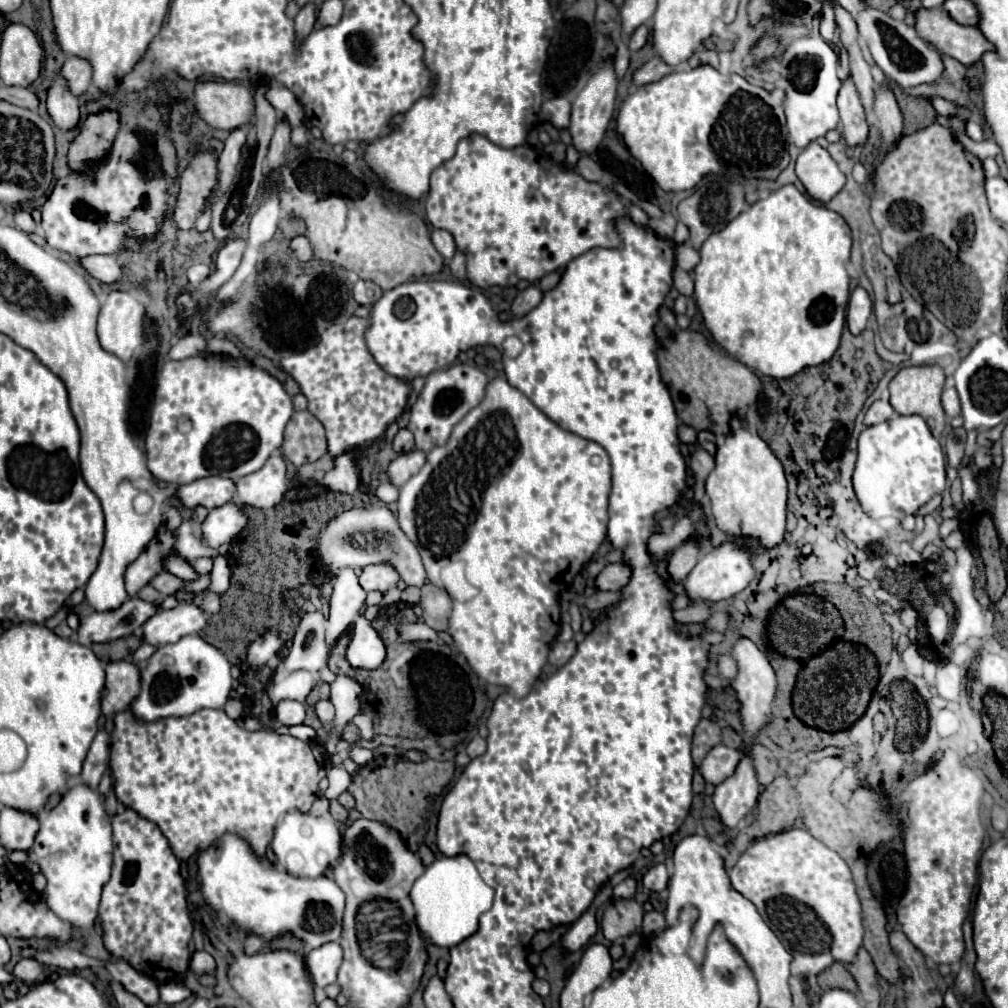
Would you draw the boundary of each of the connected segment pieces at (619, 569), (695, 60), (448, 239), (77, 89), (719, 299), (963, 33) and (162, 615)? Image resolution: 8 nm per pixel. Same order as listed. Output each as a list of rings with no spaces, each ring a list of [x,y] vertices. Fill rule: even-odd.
[[[621,562],[619,564],[609,564],[595,578],[595,586],[597,586],[597,590],[619,592],[629,582],[629,576],[631,576],[629,566],[621,564]]]
[[[697,50],[691,58],[689,58],[689,66],[695,68],[695,66],[701,66],[701,64],[709,64],[713,68],[719,68],[719,60],[717,60],[717,52],[713,50]]]
[[[433,230],[431,240],[433,240],[435,248],[441,252],[441,256],[443,256],[445,260],[451,260],[451,258],[453,258],[453,254],[455,254],[457,248],[455,248],[453,236],[451,236],[447,230]]]
[[[67,56],[63,68],[61,68],[61,76],[65,76],[71,92],[75,96],[83,96],[93,80],[93,66],[89,60],[79,58],[79,56]]]
[[[787,184],[787,186],[771,192],[765,200],[757,200],[755,204],[751,204],[747,208],[747,212],[741,212],[737,218],[733,218],[721,232],[715,232],[713,236],[709,236],[705,240],[705,244],[701,246],[699,254],[703,254],[703,256],[695,268],[695,300],[697,300],[697,306],[703,314],[705,326],[709,328],[713,340],[721,348],[725,348],[733,358],[737,358],[751,370],[761,372],[765,376],[789,378],[807,366],[817,366],[817,364],[827,362],[835,354],[841,332],[843,332],[843,324],[845,324],[845,308],[847,308],[849,294],[851,294],[849,292],[849,274],[845,268],[845,264],[849,262],[849,254],[851,254],[851,230],[849,230],[847,222],[843,220],[843,216],[839,216],[835,210],[829,210],[827,206],[811,202],[793,184]]]
[[[921,8],[915,28],[925,42],[957,58],[967,68],[977,64],[985,52],[995,50],[977,26],[957,24],[941,8]]]
[[[179,602],[171,610],[159,610],[145,622],[143,638],[149,644],[171,644],[183,636],[199,634],[207,626],[207,614],[193,602]]]

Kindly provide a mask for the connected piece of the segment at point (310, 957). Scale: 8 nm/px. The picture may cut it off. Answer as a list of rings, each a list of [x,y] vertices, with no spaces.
[[[337,942],[323,944],[305,956],[305,964],[313,978],[313,984],[319,988],[325,988],[337,980],[341,962],[343,962],[343,948]]]

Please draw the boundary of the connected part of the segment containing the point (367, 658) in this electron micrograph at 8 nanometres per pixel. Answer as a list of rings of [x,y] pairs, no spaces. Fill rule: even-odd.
[[[363,616],[357,618],[349,646],[347,646],[347,662],[353,668],[373,670],[385,660],[385,644],[379,638],[377,630]]]

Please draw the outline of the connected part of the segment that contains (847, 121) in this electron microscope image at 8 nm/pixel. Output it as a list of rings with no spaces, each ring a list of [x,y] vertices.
[[[851,74],[841,78],[837,106],[839,106],[839,114],[841,114],[845,144],[847,146],[863,144],[867,140],[867,134],[869,134],[869,124],[865,120],[865,112],[863,112],[861,100],[857,96]]]

